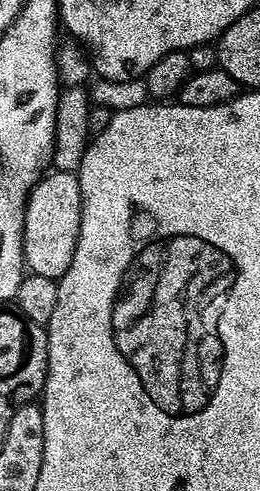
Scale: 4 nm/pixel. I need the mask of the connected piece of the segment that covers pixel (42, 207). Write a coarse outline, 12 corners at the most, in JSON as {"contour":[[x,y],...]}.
{"contour":[[49,170],[25,202],[32,275],[60,281],[75,258],[81,177]]}

